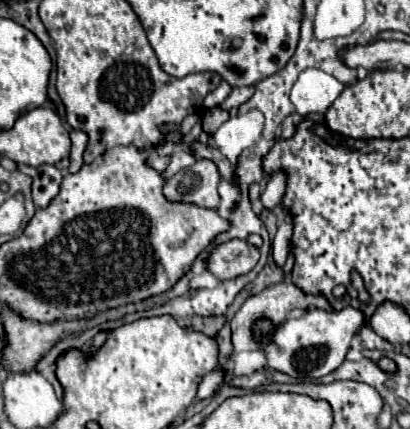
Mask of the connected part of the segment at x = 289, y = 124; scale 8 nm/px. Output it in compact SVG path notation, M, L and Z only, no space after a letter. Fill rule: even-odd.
M293 113L293 115L289 115L289 117L283 121L283 131L281 131L281 137L283 137L283 139L289 139L289 137L295 133L295 123L299 123L299 119L303 119L303 117L297 115L297 113Z

